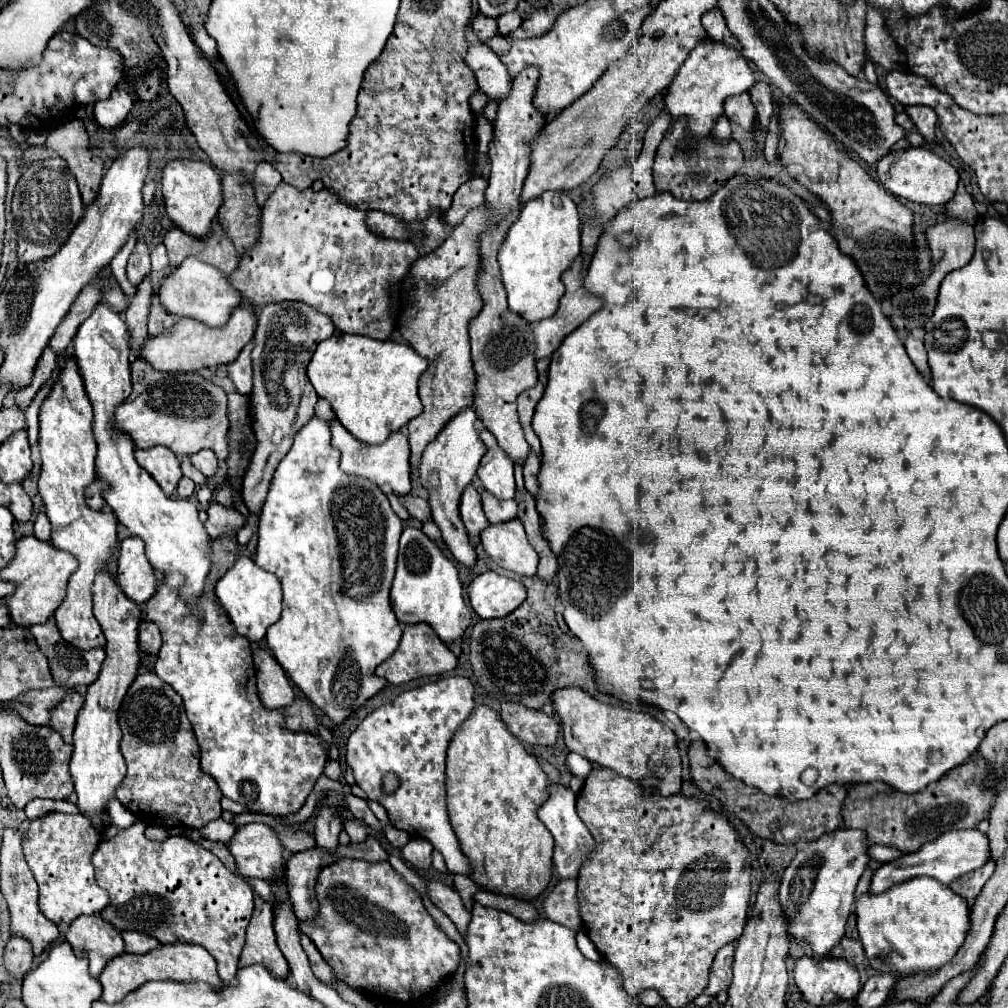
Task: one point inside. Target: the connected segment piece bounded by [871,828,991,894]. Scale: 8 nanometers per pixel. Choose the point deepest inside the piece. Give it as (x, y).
(956, 853)

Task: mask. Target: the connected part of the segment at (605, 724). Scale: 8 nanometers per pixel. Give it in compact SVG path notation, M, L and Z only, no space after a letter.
M559 688L553 696L553 706L563 724L565 746L571 752L585 756L591 762L607 766L621 776L639 780L643 786L657 786L659 794L671 796L681 790L683 766L677 736L663 722L645 712L631 712L623 706L601 702L583 692L583 688Z

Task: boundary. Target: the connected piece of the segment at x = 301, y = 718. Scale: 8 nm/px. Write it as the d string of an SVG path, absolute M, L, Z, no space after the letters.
M297 694L293 704L283 706L281 712L285 716L285 730L317 734L319 722L317 722L317 716L315 716L315 710L313 710L311 702L305 696Z

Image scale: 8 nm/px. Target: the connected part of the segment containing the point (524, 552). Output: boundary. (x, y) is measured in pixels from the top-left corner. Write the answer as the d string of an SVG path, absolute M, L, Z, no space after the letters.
M515 518L509 524L489 526L481 532L483 550L489 558L505 570L511 570L519 576L535 576L539 556L529 544L523 524Z

